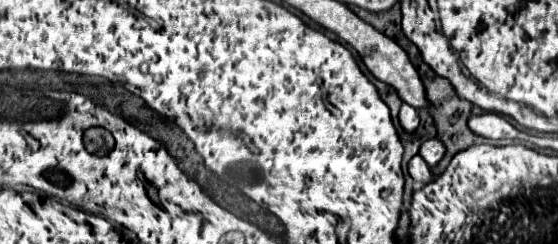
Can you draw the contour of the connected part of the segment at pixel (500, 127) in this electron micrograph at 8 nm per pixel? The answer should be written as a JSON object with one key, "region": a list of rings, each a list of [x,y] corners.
{"region":[[[494,112],[476,114],[468,120],[468,124],[470,124],[470,130],[474,130],[478,136],[484,136],[484,138],[492,138],[492,140],[502,140],[502,138],[526,140],[524,132],[516,130],[506,118],[502,118],[500,114],[494,114]]]}

